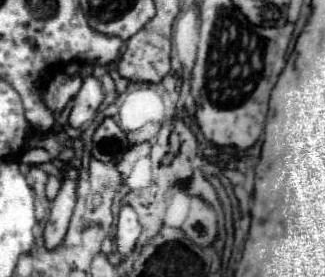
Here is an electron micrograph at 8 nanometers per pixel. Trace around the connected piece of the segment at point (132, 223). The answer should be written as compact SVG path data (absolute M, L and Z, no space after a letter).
M129 206L121 208L117 220L117 234L115 234L115 244L121 256L129 256L135 250L139 234L141 234L141 224L137 220L137 212Z

